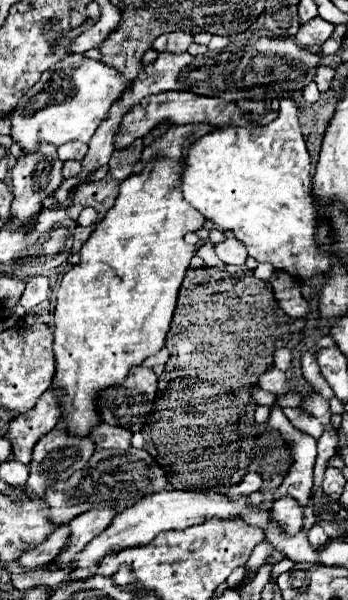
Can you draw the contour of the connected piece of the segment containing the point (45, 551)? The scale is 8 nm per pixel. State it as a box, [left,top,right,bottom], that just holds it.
[20,526,68,568]

